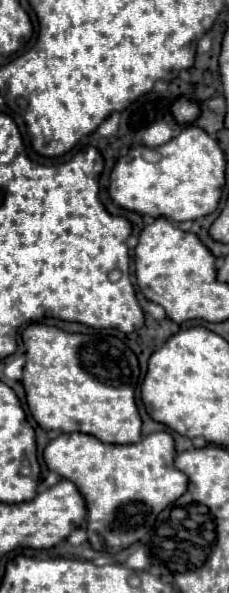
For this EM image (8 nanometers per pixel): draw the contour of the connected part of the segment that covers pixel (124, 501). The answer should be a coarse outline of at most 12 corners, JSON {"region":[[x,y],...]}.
{"region":[[166,431],[64,433],[48,469],[80,487],[88,539],[138,543],[186,491]]}

